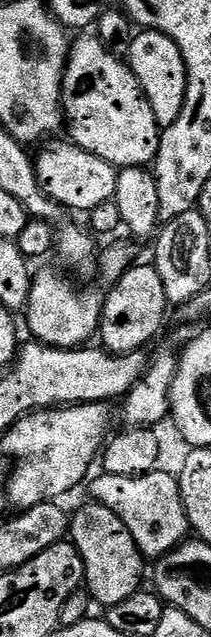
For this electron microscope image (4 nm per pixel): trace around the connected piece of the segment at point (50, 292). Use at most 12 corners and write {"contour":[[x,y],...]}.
{"contour":[[36,271],[23,317],[42,346],[75,350],[101,325],[102,295]]}

